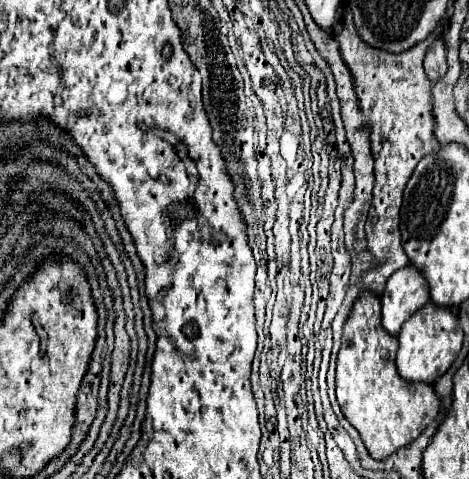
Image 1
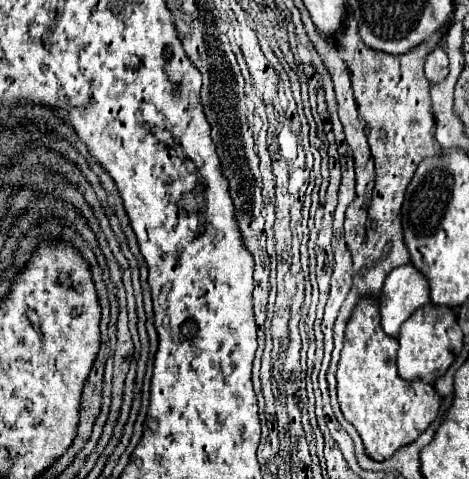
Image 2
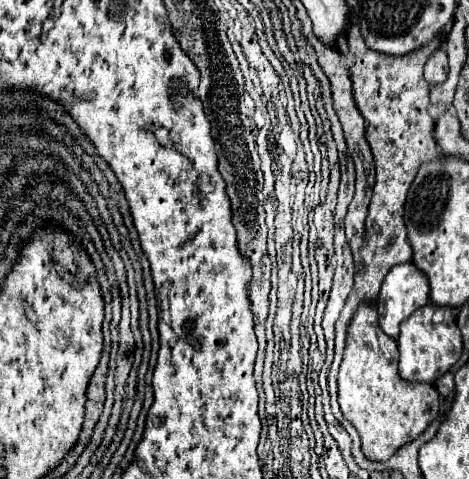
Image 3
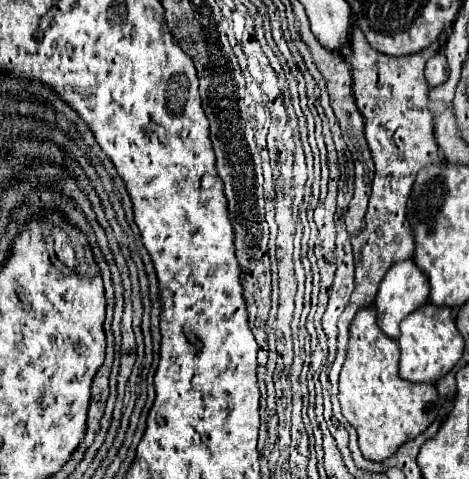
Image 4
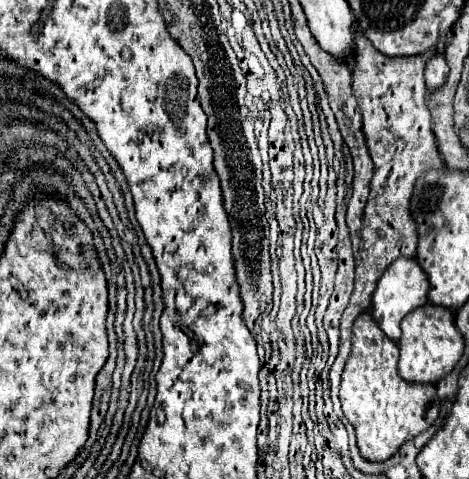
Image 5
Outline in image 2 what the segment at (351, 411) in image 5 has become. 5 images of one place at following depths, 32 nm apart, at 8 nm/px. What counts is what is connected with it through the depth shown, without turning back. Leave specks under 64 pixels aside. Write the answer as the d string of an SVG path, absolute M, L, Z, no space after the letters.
M364 298L346 326L342 358L338 364L338 402L344 418L358 430L372 460L388 460L400 446L414 442L438 416L440 396L432 384L406 382L396 370L398 340L384 334L378 302Z

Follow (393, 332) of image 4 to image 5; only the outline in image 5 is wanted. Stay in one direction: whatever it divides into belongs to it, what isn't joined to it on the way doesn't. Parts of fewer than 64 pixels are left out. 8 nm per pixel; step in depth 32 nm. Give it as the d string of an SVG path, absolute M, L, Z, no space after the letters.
M400 258L400 260L394 260L386 270L384 274L380 276L378 284L376 284L376 290L372 294L372 308L370 308L370 314L372 318L376 320L376 324L380 326L380 330L390 338L390 340L400 340L402 332L400 332L400 322L402 318L412 312L414 308L422 306L428 302L428 290L430 290L430 282L428 282L428 276L426 272L420 268L420 264L414 260L414 258Z

